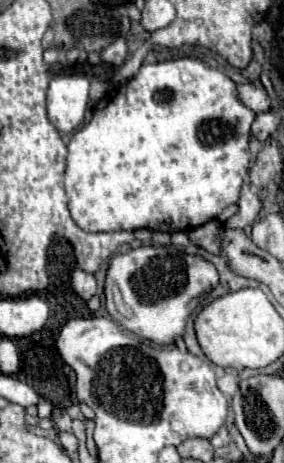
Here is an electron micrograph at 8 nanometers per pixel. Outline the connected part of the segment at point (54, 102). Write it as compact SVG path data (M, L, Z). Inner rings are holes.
M56 74L48 86L48 118L58 132L74 132L88 108L90 80L86 74Z

